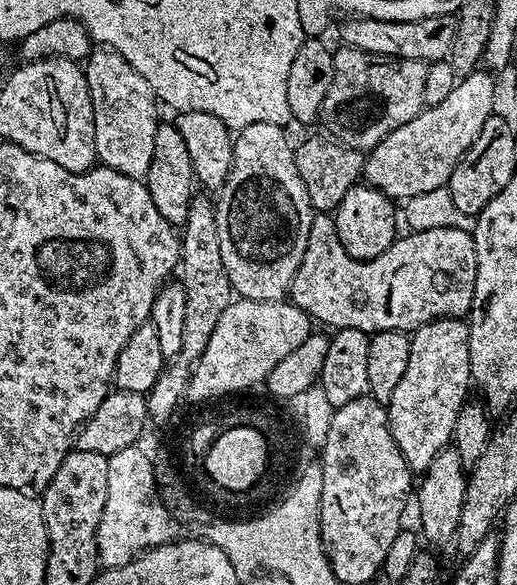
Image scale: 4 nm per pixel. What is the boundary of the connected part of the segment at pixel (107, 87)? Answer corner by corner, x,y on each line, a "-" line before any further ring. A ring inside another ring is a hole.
99,47
91,51
84,71
94,111
97,163
128,178
142,180
148,174
148,166
152,166
152,150
160,123
160,104
154,91
146,79
128,66
125,58
111,48

